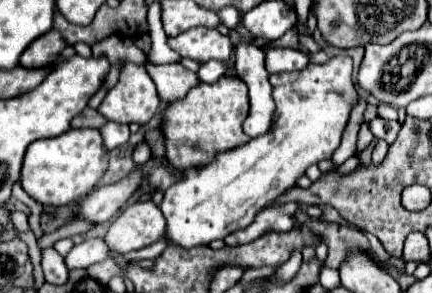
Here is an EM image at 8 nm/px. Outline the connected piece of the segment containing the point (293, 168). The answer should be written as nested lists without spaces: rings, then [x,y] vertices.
[[[335,55],[327,63],[309,63],[301,71],[275,73],[269,81],[277,105],[273,129],[243,147],[219,153],[211,165],[187,169],[187,177],[167,189],[161,211],[167,219],[165,235],[171,243],[181,247],[209,245],[251,225],[259,211],[297,187],[297,179],[311,165],[331,159],[339,147],[341,133],[359,99],[353,83],[351,57]]]

